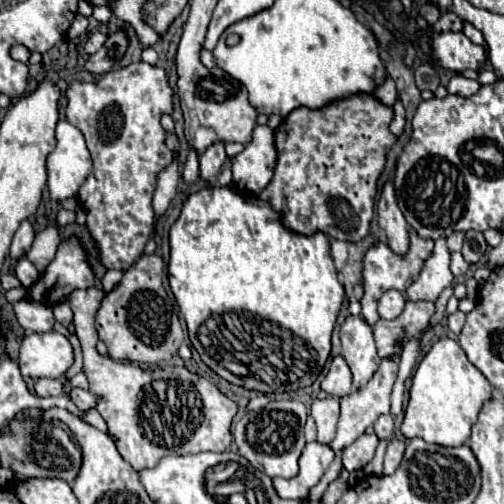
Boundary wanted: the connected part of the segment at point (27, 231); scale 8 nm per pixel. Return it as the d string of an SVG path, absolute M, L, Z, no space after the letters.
M23 221L23 223L19 225L19 229L17 229L17 233L13 235L13 243L11 243L11 253L9 253L9 257L11 257L13 261L25 257L27 251L31 249L31 245L33 245L33 239L35 239L35 231L33 231L31 223L29 223L29 221Z

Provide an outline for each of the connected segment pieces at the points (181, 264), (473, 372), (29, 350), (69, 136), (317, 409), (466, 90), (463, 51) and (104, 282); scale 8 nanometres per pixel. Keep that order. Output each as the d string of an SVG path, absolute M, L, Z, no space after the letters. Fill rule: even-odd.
M213 185L213 187L203 187L197 193L189 195L189 199L181 209L179 219L171 225L169 243L171 291L175 295L179 311L185 317L191 345L212 371L233 385L263 393L269 391L291 393L309 387L319 377L323 365L331 355L331 333L345 295L343 286L337 281L337 271L333 267L333 259L329 253L329 239L323 233L315 233L311 237L297 235L283 227L279 213L275 213L267 203L259 199L247 199L242 193L229 187ZM229 311L253 313L253 315L235 315L235 313L227 315L227 321L233 321L235 335L239 335L239 339L243 339L243 335L251 339L251 343L247 343L247 351L243 353L237 353L227 341L219 345L217 335L211 345L202 346L197 339L197 329L205 319L213 315L217 321L223 317L223 313ZM257 361L261 365L263 361L267 361L263 373L267 373L269 379L236 376L241 373L247 375L249 369L245 365L249 363L257 365Z
M439 339L429 353L421 359L413 385L409 391L409 403L405 409L405 419L401 423L401 433L407 439L421 437L427 443L437 443L445 447L463 445L469 439L471 427L483 407L483 401L491 399L493 391L485 375L467 359L465 351L455 339Z
M57 331L27 333L19 349L19 367L23 377L61 379L73 365L73 347Z
M69 121L57 123L57 147L47 157L47 187L55 201L65 201L75 197L79 187L91 173L91 155L87 151L83 133Z
M327 397L327 399L315 399L311 405L311 415L317 425L317 441L319 443L331 443L337 431L337 419L339 419L339 399Z
M453 75L449 85L447 85L447 91L453 93L453 95L461 95L461 97L471 97L473 93L477 93L479 89L479 81L477 79L467 79L467 77L461 77L461 75Z
M463 31L459 33L439 33L433 37L433 53L435 65L441 65L449 71L479 71L487 59L485 47L471 43Z
M115 269L107 271L107 273L103 275L103 279L101 279L101 287L103 287L103 291L109 293L109 291L119 283L121 277L123 277L123 271L115 271Z

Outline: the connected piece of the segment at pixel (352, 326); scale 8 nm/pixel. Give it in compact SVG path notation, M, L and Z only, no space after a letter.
M347 317L341 325L341 343L341 355L353 373L353 385L365 387L381 363L371 327L359 317Z

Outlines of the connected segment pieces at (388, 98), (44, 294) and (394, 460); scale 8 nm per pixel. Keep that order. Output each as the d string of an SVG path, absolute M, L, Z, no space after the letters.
M387 77L385 83L383 83L373 95L375 95L381 103L385 103L385 105L393 105L395 99L397 99L397 91L395 91L395 83L393 83L393 79Z
M71 237L59 245L55 259L49 263L43 277L31 285L27 299L43 305L55 305L73 289L87 287L93 287L93 271L79 241Z
M391 439L389 443L387 443L387 451L385 451L385 467L383 467L383 475L391 475L397 467L399 467L399 463L401 463L401 459L403 459L403 453L405 453L405 443L403 441L399 441L399 439Z

